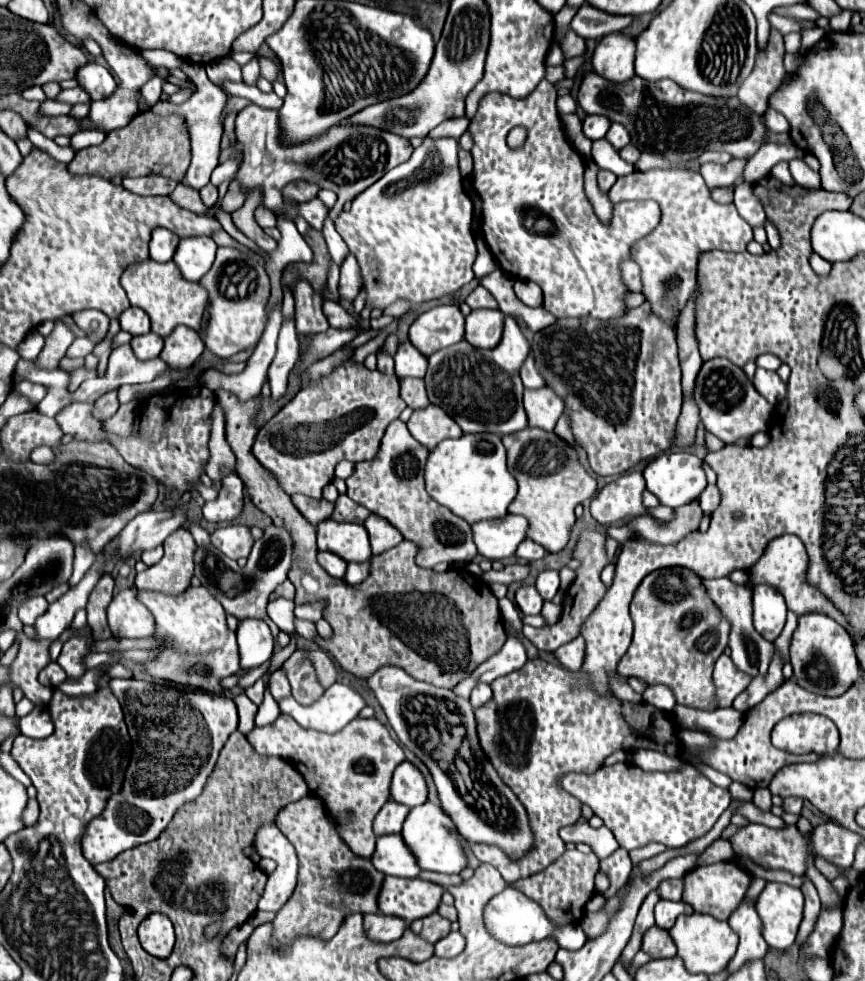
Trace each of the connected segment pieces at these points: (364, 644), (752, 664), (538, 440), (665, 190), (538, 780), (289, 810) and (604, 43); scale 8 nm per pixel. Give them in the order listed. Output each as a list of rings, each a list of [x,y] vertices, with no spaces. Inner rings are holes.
[[[216,391],[216,399],[226,411],[226,439],[236,455],[236,475],[248,489],[252,503],[276,525],[286,527],[292,537],[294,549],[288,579],[296,587],[294,601],[326,601],[328,615],[324,609],[324,619],[330,623],[334,635],[326,641],[318,641],[316,637],[314,643],[328,651],[342,669],[366,679],[374,669],[394,665],[414,679],[452,689],[480,663],[502,649],[506,633],[498,599],[490,591],[490,585],[466,569],[448,569],[442,573],[420,569],[414,563],[416,545],[410,541],[402,541],[380,555],[372,555],[370,575],[360,585],[346,585],[342,579],[328,577],[316,561],[316,527],[300,515],[290,495],[286,495],[256,457],[252,457],[250,447],[258,433],[252,425],[252,413],[256,413],[258,399],[240,403],[226,391]]]
[[[728,577],[724,579],[702,579],[702,585],[706,587],[710,599],[714,601],[714,605],[720,609],[722,617],[726,621],[730,621],[730,641],[728,647],[732,651],[732,661],[734,665],[756,677],[756,675],[764,675],[768,671],[768,665],[772,661],[774,655],[774,645],[766,643],[766,639],[760,637],[760,633],[754,629],[752,625],[752,591],[746,585],[736,585],[734,581],[730,581]]]
[[[524,429],[524,433],[502,437],[502,443],[508,453],[508,471],[518,481],[518,495],[510,503],[508,513],[526,517],[526,537],[542,545],[548,553],[558,553],[570,539],[570,529],[576,521],[574,507],[594,495],[596,479],[582,467],[578,449],[572,449],[556,433]]]
[[[650,169],[650,171],[634,171],[630,175],[618,177],[608,193],[612,203],[630,201],[630,199],[652,199],[662,209],[662,221],[658,229],[654,229],[648,237],[640,239],[632,245],[632,261],[640,265],[642,271],[642,295],[650,303],[652,313],[658,315],[662,321],[678,323],[682,309],[686,307],[688,299],[694,293],[694,277],[696,277],[696,257],[700,251],[720,249],[728,253],[742,253],[746,245],[752,241],[752,227],[738,215],[734,203],[720,205],[710,197],[710,191],[700,173],[692,173],[688,169]]]
[[[544,659],[526,661],[524,667],[512,671],[504,677],[498,677],[496,681],[492,681],[492,691],[494,691],[492,699],[486,705],[482,705],[480,709],[474,709],[480,747],[486,753],[488,761],[498,771],[498,775],[502,777],[502,781],[516,793],[516,797],[524,805],[524,809],[528,813],[528,823],[530,823],[530,829],[534,835],[534,845],[520,859],[510,859],[496,845],[472,843],[470,847],[472,847],[472,853],[480,861],[494,865],[508,883],[514,883],[518,879],[538,873],[540,869],[546,869],[552,861],[556,861],[564,853],[564,841],[560,839],[558,831],[566,825],[576,823],[580,819],[580,807],[582,807],[582,803],[574,795],[566,793],[558,785],[558,779],[564,773],[596,773],[596,769],[600,769],[602,761],[608,755],[612,755],[614,751],[632,753],[636,749],[656,749],[656,751],[668,753],[672,757],[678,757],[680,741],[674,731],[674,721],[670,719],[668,713],[654,709],[648,703],[628,703],[628,701],[620,701],[616,697],[600,697],[588,687],[586,677],[580,675],[580,687],[578,687],[578,679],[572,671],[550,665]],[[656,719],[660,719],[660,725],[658,725],[660,735],[658,735],[658,739],[652,739],[652,723],[656,723]]]
[[[304,797],[286,805],[276,815],[276,827],[294,845],[298,855],[298,883],[286,905],[276,913],[272,925],[272,943],[286,947],[296,937],[318,937],[328,941],[336,935],[344,915],[350,913],[378,913],[376,897],[384,875],[372,869],[370,859],[356,857],[344,841],[340,841],[334,825],[328,821],[324,807],[316,803],[316,797]]]
[[[610,33],[594,49],[592,69],[612,83],[624,83],[634,77],[634,51],[632,37]]]

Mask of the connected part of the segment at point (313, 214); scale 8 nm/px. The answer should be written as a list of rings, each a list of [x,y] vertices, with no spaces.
[[[316,197],[316,199],[308,201],[308,203],[298,203],[296,207],[294,207],[294,205],[290,205],[290,207],[282,207],[280,213],[288,215],[290,219],[294,219],[294,215],[300,213],[300,215],[302,215],[314,229],[322,229],[324,219],[326,219],[326,215],[328,215],[328,207]]]

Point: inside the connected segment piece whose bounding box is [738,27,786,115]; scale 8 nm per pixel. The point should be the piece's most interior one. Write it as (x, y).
(769, 71)

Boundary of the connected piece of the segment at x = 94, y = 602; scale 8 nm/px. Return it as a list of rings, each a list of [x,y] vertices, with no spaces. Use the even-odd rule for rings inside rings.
[[[102,575],[88,597],[88,605],[86,605],[88,625],[92,625],[92,631],[96,631],[96,639],[112,637],[108,623],[106,623],[106,607],[112,601],[112,591],[114,591],[112,575]]]

